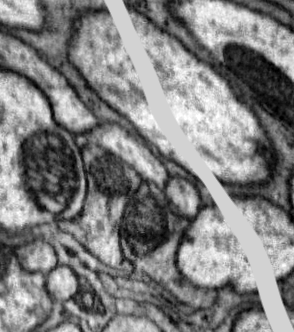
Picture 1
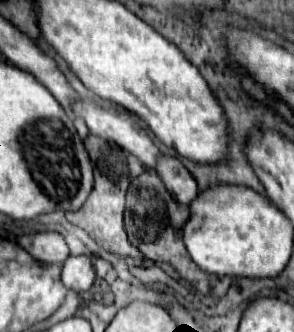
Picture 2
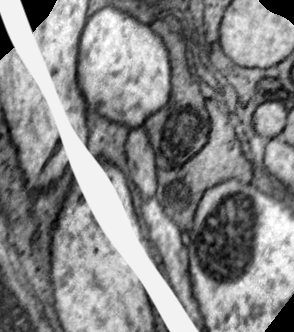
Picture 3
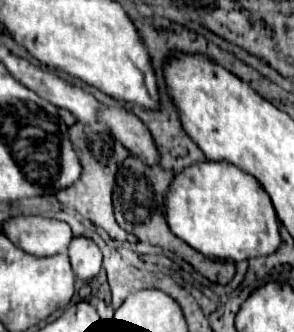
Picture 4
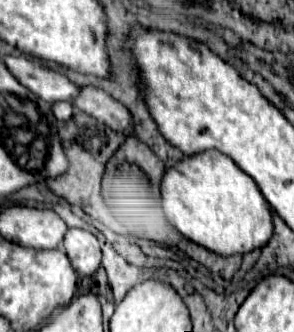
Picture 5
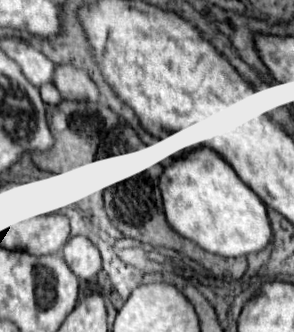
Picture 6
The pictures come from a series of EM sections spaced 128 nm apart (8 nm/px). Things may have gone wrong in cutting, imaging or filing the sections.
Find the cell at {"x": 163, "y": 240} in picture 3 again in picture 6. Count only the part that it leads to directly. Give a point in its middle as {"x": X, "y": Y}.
{"x": 33, "y": 63}

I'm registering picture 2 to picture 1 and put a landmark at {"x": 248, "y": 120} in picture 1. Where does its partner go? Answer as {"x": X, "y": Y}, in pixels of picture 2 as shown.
{"x": 242, "y": 123}

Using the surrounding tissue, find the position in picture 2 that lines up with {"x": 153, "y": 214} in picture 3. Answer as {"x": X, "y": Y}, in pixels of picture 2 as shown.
{"x": 116, "y": 122}

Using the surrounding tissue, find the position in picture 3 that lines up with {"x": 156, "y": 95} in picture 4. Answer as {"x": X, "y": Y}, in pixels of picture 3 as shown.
{"x": 84, "y": 225}

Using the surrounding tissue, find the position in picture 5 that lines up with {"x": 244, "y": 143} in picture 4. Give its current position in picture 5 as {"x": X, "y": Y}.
{"x": 244, "y": 143}

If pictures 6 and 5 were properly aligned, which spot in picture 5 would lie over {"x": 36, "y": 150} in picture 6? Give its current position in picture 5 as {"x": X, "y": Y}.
{"x": 41, "y": 161}

